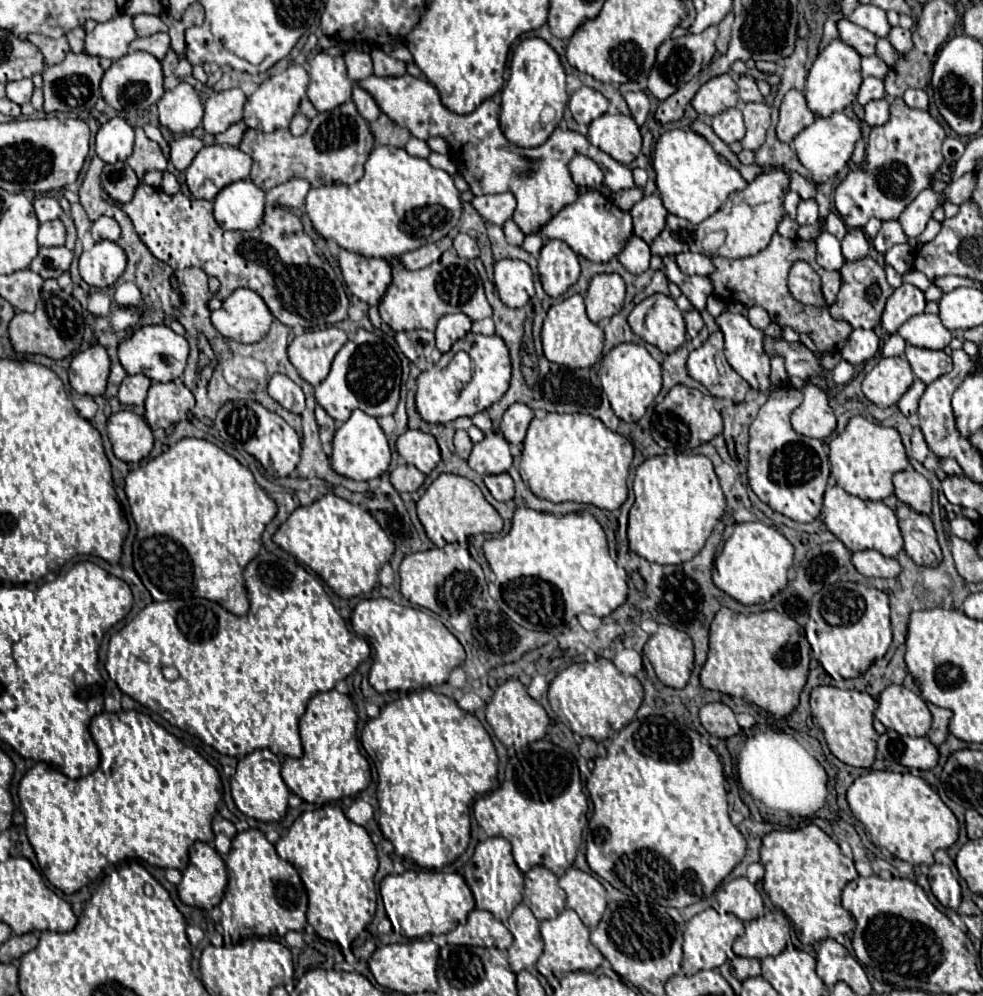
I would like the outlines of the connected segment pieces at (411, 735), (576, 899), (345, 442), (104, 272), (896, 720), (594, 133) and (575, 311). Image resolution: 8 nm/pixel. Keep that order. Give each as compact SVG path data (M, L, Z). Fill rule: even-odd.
M422 690L408 692L386 704L378 718L366 722L360 740L378 772L377 821L382 834L394 844L394 853L430 870L442 870L452 864L470 842L470 803L498 786L498 756L486 728L452 698Z
M574 866L560 878L560 888L566 892L566 906L572 908L588 928L594 928L606 910L606 888L592 874Z
M354 410L352 416L336 430L332 440L332 468L352 480L372 480L384 474L390 466L390 446L376 418Z
M110 240L96 242L80 256L80 276L96 288L112 286L126 270L126 252Z
M890 684L878 700L876 718L890 730L906 736L926 736L932 724L932 714L924 698L906 686Z
M602 114L596 118L590 124L588 140L624 166L634 162L642 148L640 128L624 114Z
M574 294L554 304L548 310L548 316L542 326L542 344L544 344L544 356L550 362L556 362L568 368L592 368L602 356L604 332L598 324L590 322L590 318L586 316L584 298L580 294Z

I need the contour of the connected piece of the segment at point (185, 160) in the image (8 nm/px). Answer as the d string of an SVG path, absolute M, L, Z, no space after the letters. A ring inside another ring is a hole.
M180 136L170 144L170 162L176 166L176 170L184 172L202 146L202 140L194 136Z

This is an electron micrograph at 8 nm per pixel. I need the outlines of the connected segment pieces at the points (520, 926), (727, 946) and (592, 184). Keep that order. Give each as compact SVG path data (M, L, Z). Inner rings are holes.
M518 904L508 920L508 930L514 936L508 948L508 964L514 974L522 970L532 970L542 954L542 936L538 930L538 920L526 904Z
M720 906L717 911L718 912L716 912L714 908L706 908L704 912L696 914L696 916L688 922L686 932L683 932L682 972L684 972L686 976L696 974L698 970L718 968L718 966L722 966L724 962L736 957L732 950L732 945L736 938L744 933L744 924L734 916L734 914L730 914L730 912L720 912ZM720 924L722 924L722 928L720 928Z
M576 154L572 158L572 162L570 162L570 174L572 174L574 184L586 186L590 190L598 190L602 186L602 182L604 182L604 174L598 168L598 164L592 158L582 156L582 154Z

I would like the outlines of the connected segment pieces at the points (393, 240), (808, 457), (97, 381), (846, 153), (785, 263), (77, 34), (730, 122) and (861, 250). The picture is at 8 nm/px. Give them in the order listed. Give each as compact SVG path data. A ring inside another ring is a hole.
M378 144L372 150L366 162L366 172L358 182L350 186L334 184L334 186L312 188L306 198L306 210L316 232L322 238L334 240L340 248L358 252L362 256L390 260L404 252L416 250L420 246L426 246L430 242L438 242L440 238L444 238L456 226L462 214L462 202L460 202L460 192L456 190L452 176L448 172L432 168L428 160L410 156L404 148Z
M782 386L770 392L768 402L758 410L758 416L750 426L748 482L756 496L776 512L796 522L812 522L822 508L830 466L822 440L796 434L790 426L790 414L800 406L800 402L800 390Z
M94 344L84 352L78 352L70 362L70 386L78 394L100 396L106 390L106 380L110 374L110 358L106 348Z
M836 112L836 114L828 116L828 118L818 116L812 126L804 128L792 140L792 146L796 150L798 160L808 170L810 180L814 184L824 184L830 176L840 174L848 166L848 160L852 158L852 150L854 150L854 144L856 144L858 138L860 138L860 126L848 114Z
M776 232L772 236L770 244L762 252L758 252L754 256L734 258L734 260L722 258L722 256L714 256L712 262L716 266L716 272L710 274L710 280L714 284L716 296L722 298L724 302L726 300L736 300L736 302L742 302L748 308L750 306L762 306L768 312L768 316L770 316L772 322L776 322L780 326L782 324L790 326L796 332L810 334L812 342L816 344L816 348L820 352L830 352L830 336L850 336L852 326L848 322L844 322L844 320L834 320L830 316L830 310L828 310L828 306L834 304L838 288L840 288L840 272L828 272L822 266L818 266L818 262L816 262L816 242L814 240L806 242L806 240L798 240L798 238L784 238L784 236L780 236ZM802 258L822 278L822 292L824 292L824 300L826 300L824 308L798 304L792 298L792 294L788 292L788 286L786 286L788 270L790 270L792 262L802 260Z
M74 28L74 30L70 30L68 34L66 34L66 38L68 38L68 44L70 44L70 50L72 52L84 52L84 28Z
M728 108L726 112L716 114L712 118L712 130L726 144L732 144L732 142L742 140L744 132L746 132L746 126L744 126L740 108Z
M852 228L848 230L846 238L842 240L842 254L848 262L854 262L854 260L860 260L868 254L870 250L870 244L864 236L864 232L860 228Z

